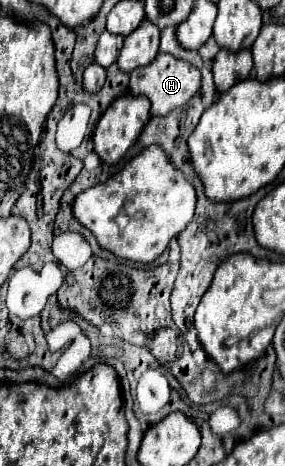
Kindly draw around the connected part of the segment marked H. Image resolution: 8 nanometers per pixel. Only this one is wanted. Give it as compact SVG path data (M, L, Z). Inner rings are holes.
M160 53L150 65L138 67L130 73L130 93L146 95L152 103L152 109L150 109L152 115L168 115L172 109L186 105L198 93L200 81L202 81L202 75L192 63L186 63L184 59L178 59L170 53Z

